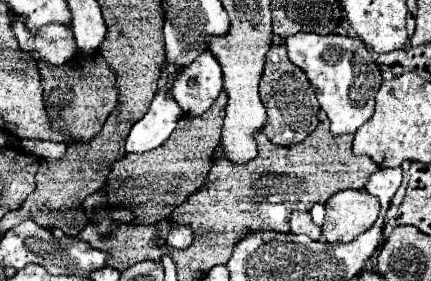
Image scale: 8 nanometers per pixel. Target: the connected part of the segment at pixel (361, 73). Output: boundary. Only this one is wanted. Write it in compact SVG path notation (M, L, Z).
M296 33L286 39L288 57L292 63L302 67L308 81L314 85L316 99L330 119L330 133L344 135L354 133L374 113L374 97L382 83L382 73L374 63L370 51L360 39L344 35L314 35Z

